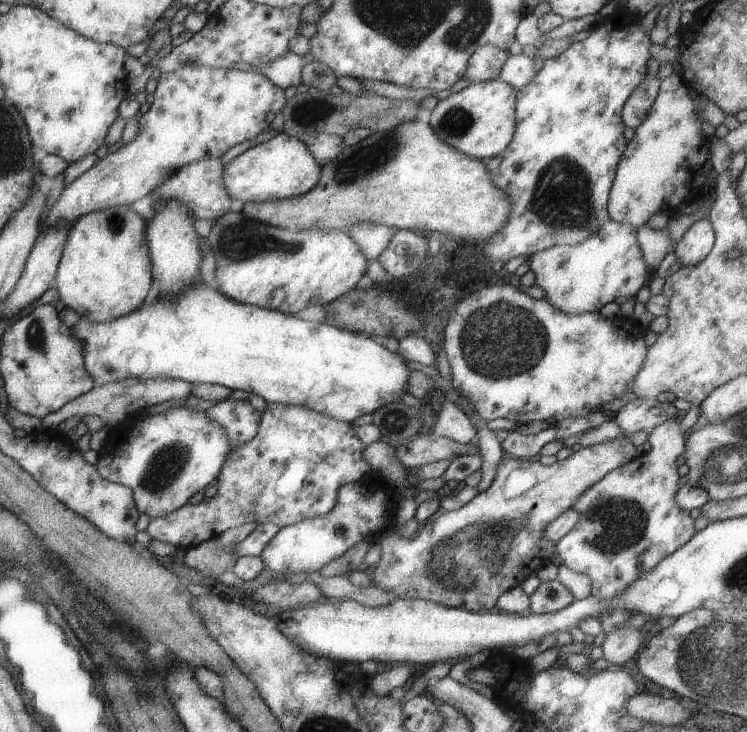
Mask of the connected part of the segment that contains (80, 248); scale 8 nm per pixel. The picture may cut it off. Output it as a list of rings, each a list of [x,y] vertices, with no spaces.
[[[132,205],[93,211],[78,218],[69,228],[57,269],[55,288],[60,293],[60,301],[94,323],[104,323],[136,311],[143,306],[154,279],[148,244],[147,220],[137,214]]]

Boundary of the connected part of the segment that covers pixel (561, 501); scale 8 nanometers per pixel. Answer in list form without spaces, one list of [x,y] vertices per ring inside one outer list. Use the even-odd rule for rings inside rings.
[[[624,434],[598,445],[583,447],[552,466],[543,466],[537,458],[520,459],[505,454],[492,485],[471,502],[456,511],[441,510],[437,517],[424,523],[412,539],[400,537],[396,529],[386,531],[379,542],[382,546],[382,558],[369,569],[373,585],[402,599],[423,599],[476,613],[492,612],[503,593],[518,587],[546,564],[562,564],[555,544],[543,538],[545,527],[571,509],[580,496],[605,478],[608,472],[633,460],[636,451],[637,447],[632,444],[631,436]]]

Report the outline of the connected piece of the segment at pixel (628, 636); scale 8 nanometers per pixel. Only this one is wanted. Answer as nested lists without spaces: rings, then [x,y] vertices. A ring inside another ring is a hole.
[[[635,628],[615,629],[606,633],[606,640],[601,644],[603,658],[611,664],[611,668],[620,667],[622,662],[636,656],[644,644],[644,635]]]

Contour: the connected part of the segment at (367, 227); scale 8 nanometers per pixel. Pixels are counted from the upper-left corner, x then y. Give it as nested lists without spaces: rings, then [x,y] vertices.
[[[360,222],[351,225],[345,232],[368,260],[378,259],[388,247],[396,228],[390,228],[377,223]]]

